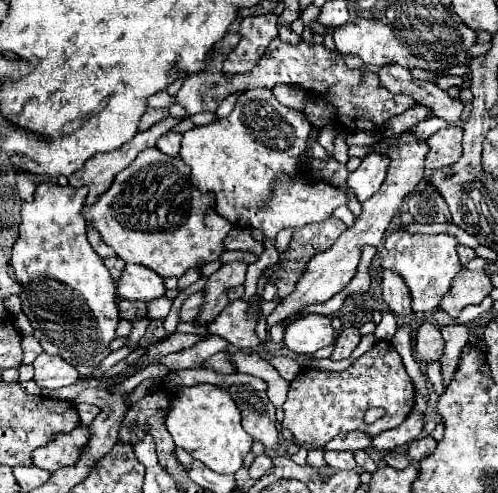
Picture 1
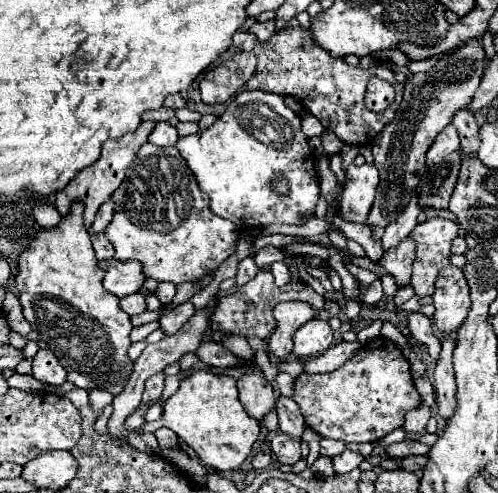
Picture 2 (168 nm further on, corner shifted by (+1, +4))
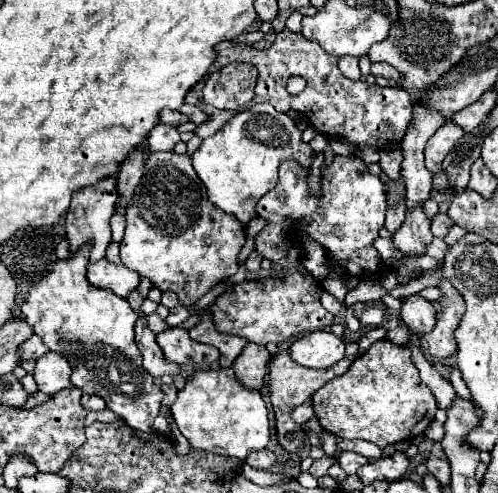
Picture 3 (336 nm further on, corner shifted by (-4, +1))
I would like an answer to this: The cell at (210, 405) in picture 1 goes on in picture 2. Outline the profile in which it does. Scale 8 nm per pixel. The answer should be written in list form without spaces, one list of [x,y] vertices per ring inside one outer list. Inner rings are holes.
[[[195,371],[179,385],[177,393],[163,403],[163,409],[163,417],[147,423],[147,427],[151,427],[151,431],[163,425],[169,427],[187,447],[191,447],[201,457],[203,463],[215,467],[217,471],[237,469],[249,457],[253,443],[259,439],[261,423],[245,415],[245,409],[237,399],[235,379],[227,375]]]

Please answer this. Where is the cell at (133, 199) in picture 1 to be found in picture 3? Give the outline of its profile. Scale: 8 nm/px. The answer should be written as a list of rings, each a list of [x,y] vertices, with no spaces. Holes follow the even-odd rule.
[[[154,152],[146,164],[146,172],[126,210],[126,234],[122,238],[122,262],[126,268],[148,278],[162,292],[174,292],[190,314],[198,314],[200,322],[188,330],[190,338],[220,350],[218,364],[230,368],[244,350],[246,340],[222,334],[214,328],[212,314],[198,308],[196,302],[218,282],[238,272],[238,254],[246,242],[246,234],[234,214],[218,210],[208,198],[206,188],[196,176],[186,154]]]

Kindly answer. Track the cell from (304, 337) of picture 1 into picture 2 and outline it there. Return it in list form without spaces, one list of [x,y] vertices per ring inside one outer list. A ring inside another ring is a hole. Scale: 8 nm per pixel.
[[[311,319],[293,333],[293,353],[299,357],[315,357],[333,345],[333,329],[323,319]]]

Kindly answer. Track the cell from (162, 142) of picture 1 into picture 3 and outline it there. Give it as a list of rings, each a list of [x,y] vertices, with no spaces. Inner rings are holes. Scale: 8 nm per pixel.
[[[158,124],[148,138],[148,148],[150,152],[166,152],[172,150],[180,142],[180,132],[174,126],[168,124]]]

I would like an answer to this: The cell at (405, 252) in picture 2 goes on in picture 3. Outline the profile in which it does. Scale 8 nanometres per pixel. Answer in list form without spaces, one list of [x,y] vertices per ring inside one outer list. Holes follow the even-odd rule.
[[[418,204],[414,210],[406,214],[404,224],[396,230],[394,234],[394,246],[404,252],[404,254],[424,254],[426,246],[432,242],[432,232],[430,232],[430,218],[426,218],[422,204]]]

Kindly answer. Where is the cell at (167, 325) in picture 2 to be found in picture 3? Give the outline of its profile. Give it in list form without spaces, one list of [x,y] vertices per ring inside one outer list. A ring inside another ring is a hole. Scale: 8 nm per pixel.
[[[170,328],[158,334],[156,340],[164,352],[164,358],[174,364],[210,366],[210,364],[216,364],[220,358],[220,352],[216,348],[192,340],[188,336],[188,330],[182,330],[182,328]]]

